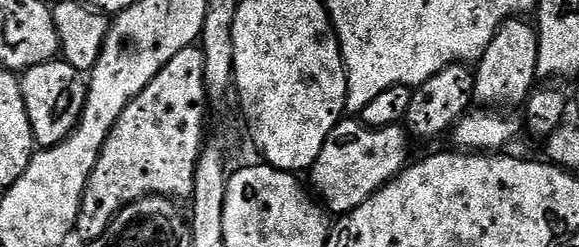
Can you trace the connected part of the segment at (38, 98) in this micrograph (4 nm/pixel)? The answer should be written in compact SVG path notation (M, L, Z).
M52 61L22 72L19 84L36 148L56 147L69 138L85 109L89 83L84 72L73 69L66 61Z

